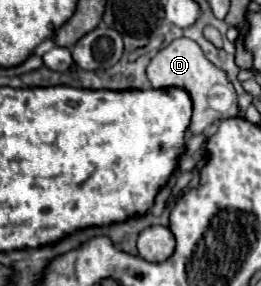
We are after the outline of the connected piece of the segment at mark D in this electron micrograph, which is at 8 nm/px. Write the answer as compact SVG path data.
M174 39L168 47L160 49L154 59L150 61L148 69L146 69L146 75L148 75L148 81L154 89L168 89L168 87L180 87L184 91L188 91L190 99L192 99L192 123L188 127L188 131L192 135L200 135L204 133L214 121L218 119L224 119L226 113L218 113L214 111L210 105L208 105L208 89L216 83L222 83L222 81L228 81L226 79L226 73L218 67L214 67L202 53L202 49L192 41L192 39Z

